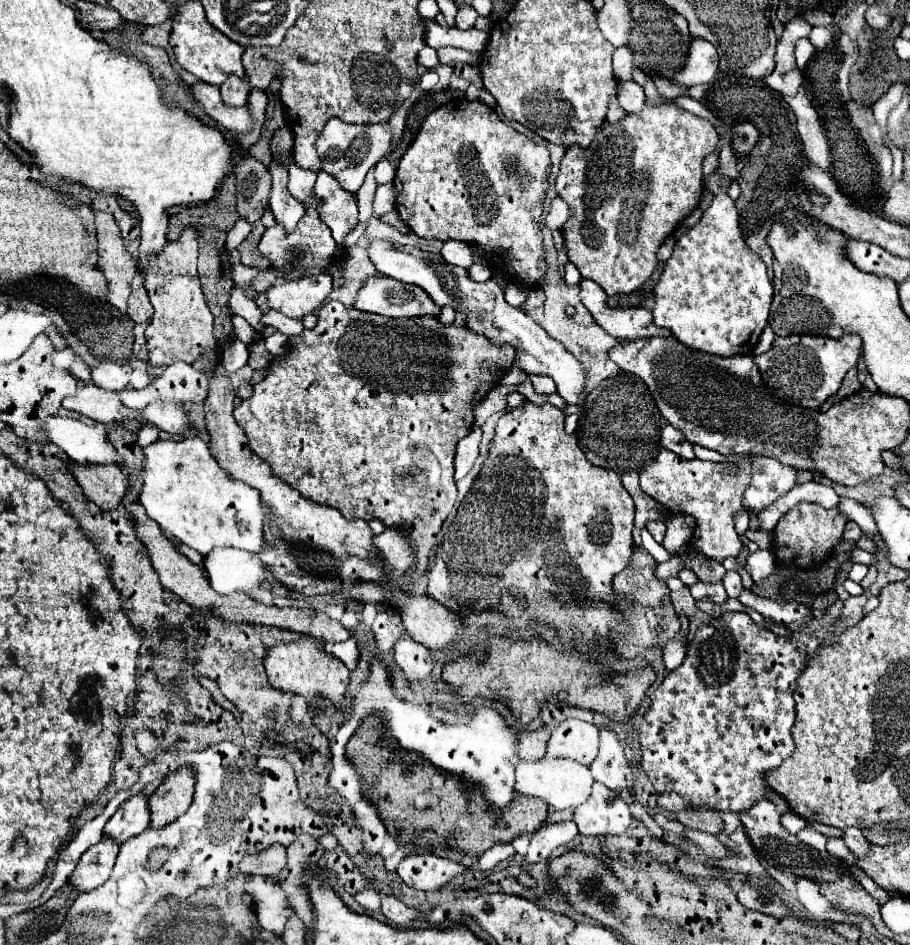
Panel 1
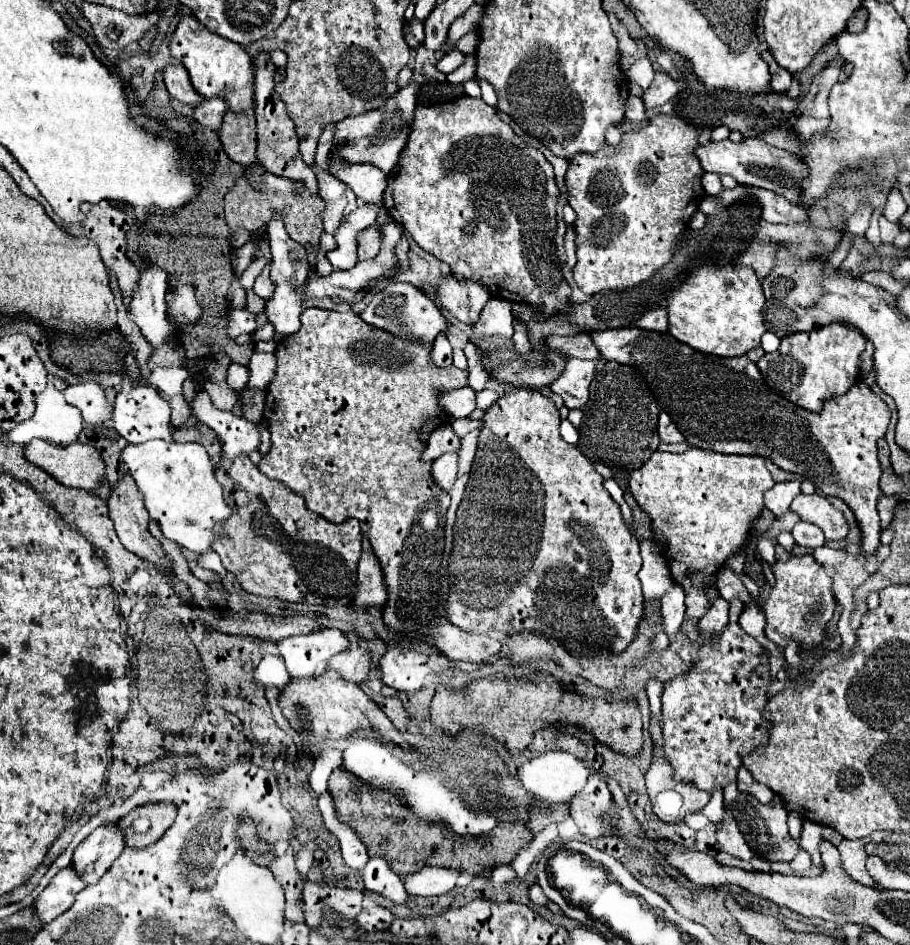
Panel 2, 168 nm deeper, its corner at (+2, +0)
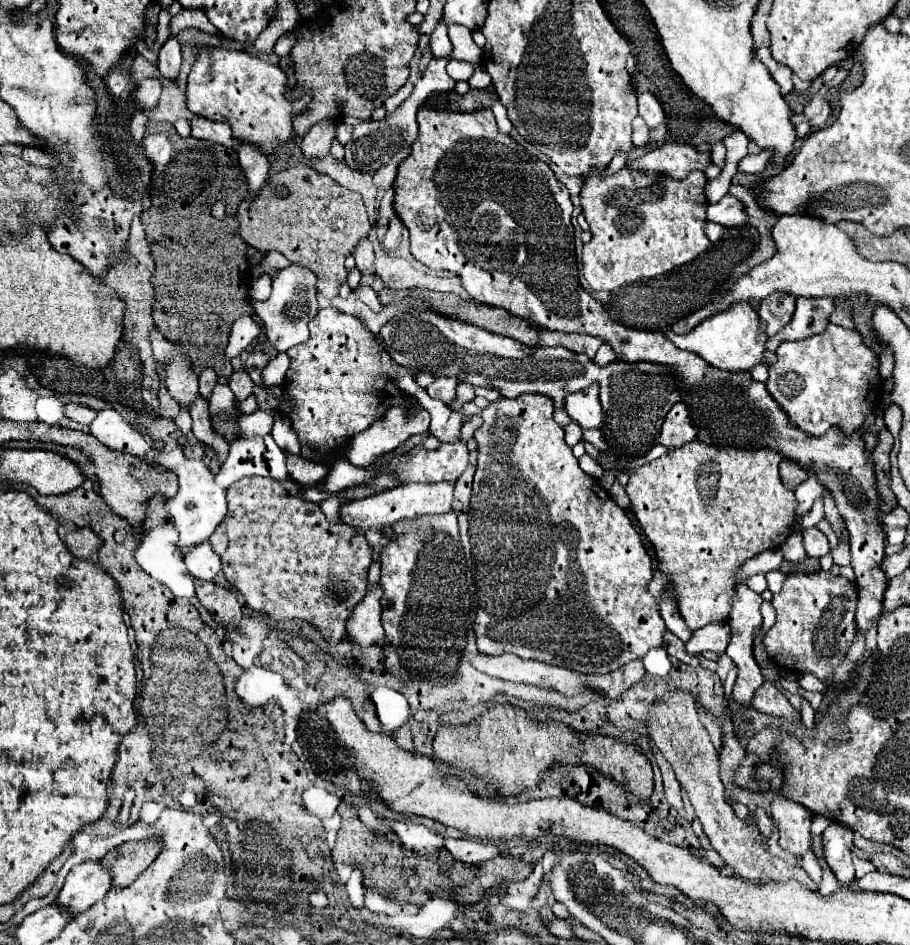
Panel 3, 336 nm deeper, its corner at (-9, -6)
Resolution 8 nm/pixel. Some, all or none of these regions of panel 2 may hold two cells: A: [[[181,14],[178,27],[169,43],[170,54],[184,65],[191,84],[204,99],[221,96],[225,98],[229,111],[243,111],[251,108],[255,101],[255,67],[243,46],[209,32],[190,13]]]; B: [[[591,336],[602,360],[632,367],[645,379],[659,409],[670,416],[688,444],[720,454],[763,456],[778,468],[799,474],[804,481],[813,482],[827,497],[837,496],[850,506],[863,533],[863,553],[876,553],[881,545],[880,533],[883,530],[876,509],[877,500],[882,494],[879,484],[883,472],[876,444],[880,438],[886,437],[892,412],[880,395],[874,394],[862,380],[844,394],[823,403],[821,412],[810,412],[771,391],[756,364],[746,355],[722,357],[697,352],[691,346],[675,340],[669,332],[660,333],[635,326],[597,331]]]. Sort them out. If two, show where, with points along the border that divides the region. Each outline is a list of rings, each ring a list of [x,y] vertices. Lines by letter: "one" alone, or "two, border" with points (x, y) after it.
A: one
B: one

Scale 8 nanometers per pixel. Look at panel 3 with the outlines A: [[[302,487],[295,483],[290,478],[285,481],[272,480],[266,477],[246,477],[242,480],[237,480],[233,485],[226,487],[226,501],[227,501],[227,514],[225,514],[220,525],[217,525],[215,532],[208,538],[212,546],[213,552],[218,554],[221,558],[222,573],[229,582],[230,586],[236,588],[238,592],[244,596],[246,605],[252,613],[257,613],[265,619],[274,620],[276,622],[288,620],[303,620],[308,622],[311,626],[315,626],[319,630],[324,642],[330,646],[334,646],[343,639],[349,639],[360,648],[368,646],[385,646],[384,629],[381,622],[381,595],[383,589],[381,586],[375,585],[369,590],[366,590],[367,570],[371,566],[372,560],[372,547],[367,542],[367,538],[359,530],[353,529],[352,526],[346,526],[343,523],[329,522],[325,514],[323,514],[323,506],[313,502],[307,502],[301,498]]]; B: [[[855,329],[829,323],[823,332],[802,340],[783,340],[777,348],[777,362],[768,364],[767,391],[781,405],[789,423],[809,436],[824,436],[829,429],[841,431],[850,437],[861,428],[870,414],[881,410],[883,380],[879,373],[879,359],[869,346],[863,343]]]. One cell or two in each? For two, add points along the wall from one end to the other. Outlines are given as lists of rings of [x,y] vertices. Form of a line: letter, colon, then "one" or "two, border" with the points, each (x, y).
A: two, border (367, 590), (344, 621), (346, 638)
B: one

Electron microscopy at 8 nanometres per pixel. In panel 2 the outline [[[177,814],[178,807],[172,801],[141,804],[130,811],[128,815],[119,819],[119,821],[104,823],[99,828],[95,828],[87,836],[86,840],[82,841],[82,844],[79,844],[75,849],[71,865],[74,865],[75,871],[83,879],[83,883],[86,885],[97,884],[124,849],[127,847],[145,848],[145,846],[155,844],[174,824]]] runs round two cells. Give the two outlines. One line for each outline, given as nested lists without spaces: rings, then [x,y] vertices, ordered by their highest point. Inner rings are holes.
[[[157,801],[141,804],[119,819],[126,838],[126,847],[145,848],[164,836],[176,821],[178,807],[172,801]]]
[[[119,821],[95,828],[75,849],[71,865],[86,885],[97,882],[126,849],[126,838]]]

